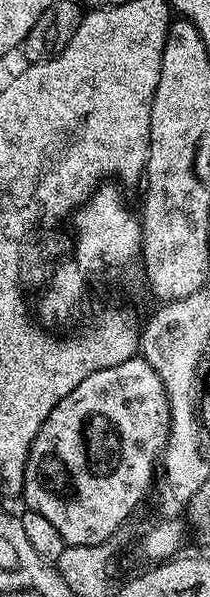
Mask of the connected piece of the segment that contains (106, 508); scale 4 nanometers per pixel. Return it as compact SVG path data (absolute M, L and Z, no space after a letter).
M134 357L123 361L123 365L111 365L111 369L99 369L95 373L91 373L91 377L87 377L87 381L79 381L79 385L75 385L75 389L71 389L71 393L67 393L67 397L59 400L55 409L51 409L47 421L43 421L25 462L24 506L35 513L43 513L43 517L47 517L47 521L51 521L51 525L55 525L55 529L59 529L59 537L63 537L65 544L71 546L98 545L114 533L115 529L131 519L132 511L140 505L141 498L144 497L153 481L153 466L156 463L158 466L159 456L164 452L165 443L168 440L169 398L167 389L163 389L163 381L159 377L159 373L155 373L155 369L151 369L149 362L146 359Z

